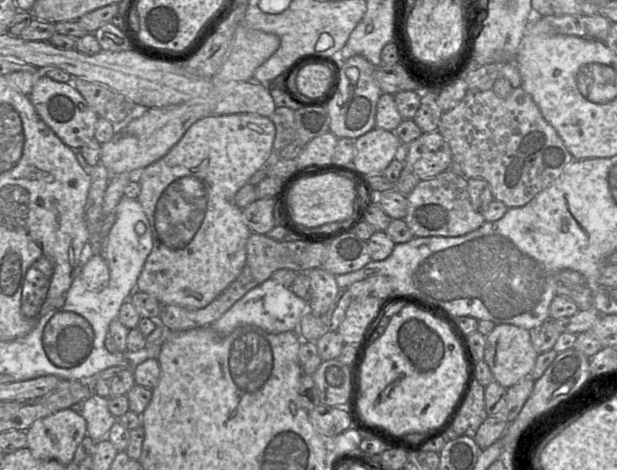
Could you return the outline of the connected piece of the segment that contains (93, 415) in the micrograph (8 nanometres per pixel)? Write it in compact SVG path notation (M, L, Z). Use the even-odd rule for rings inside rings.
M93 393L84 402L81 416L87 423L87 436L95 442L107 439L107 435L117 421L108 409L108 398Z

